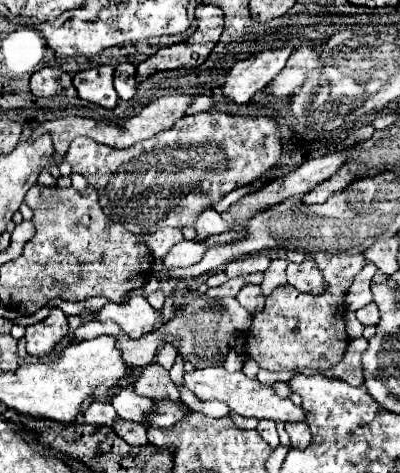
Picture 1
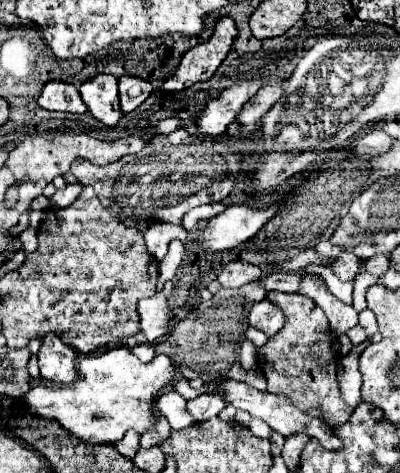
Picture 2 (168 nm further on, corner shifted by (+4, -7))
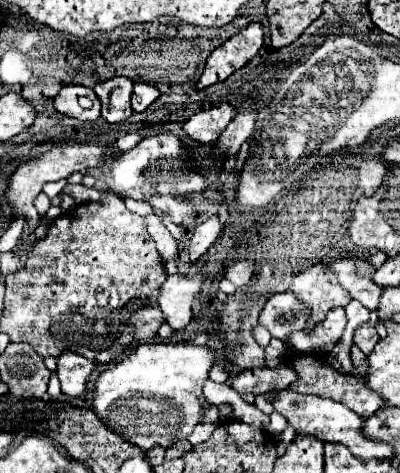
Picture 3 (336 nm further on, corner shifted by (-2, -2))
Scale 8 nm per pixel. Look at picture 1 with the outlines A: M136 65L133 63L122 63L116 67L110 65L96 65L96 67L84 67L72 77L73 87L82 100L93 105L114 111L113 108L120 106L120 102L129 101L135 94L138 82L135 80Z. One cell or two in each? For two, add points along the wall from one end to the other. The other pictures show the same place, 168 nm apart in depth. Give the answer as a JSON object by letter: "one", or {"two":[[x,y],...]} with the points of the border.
{"A":{"two":[[114,67],[113,86],[120,101]]}}

